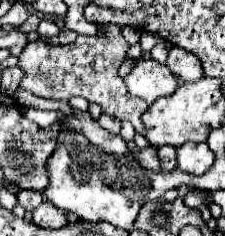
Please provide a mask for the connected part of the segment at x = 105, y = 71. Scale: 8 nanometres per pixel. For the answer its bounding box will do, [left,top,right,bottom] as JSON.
[19,25,149,135]

